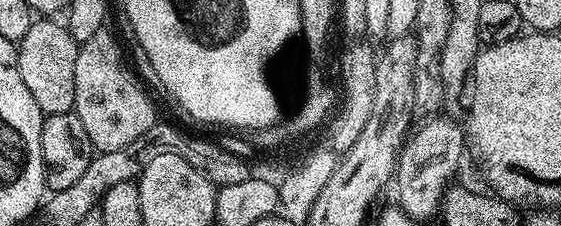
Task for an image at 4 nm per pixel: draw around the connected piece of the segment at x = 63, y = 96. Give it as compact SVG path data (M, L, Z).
M40 17L32 22L26 35L20 39L16 53L16 68L30 89L38 109L44 116L66 113L75 108L74 101L74 61L80 48L75 37L69 33L63 22L55 23L52 17Z

